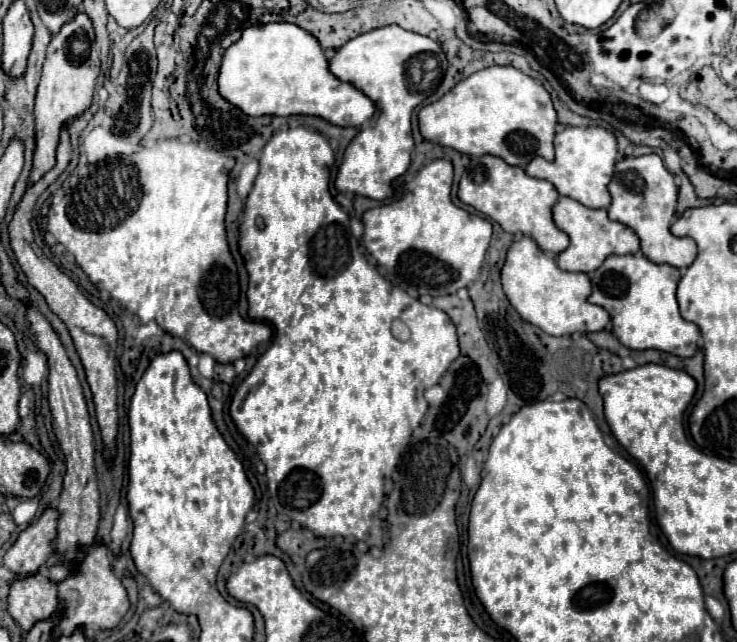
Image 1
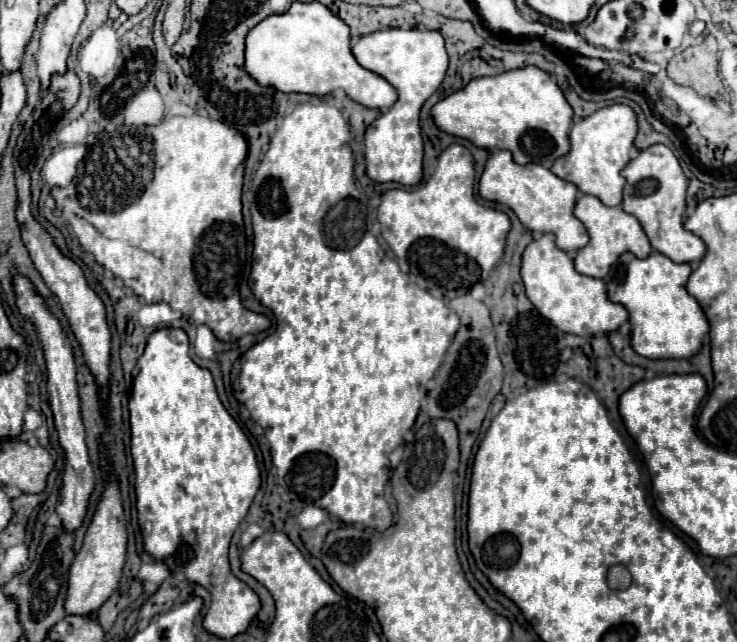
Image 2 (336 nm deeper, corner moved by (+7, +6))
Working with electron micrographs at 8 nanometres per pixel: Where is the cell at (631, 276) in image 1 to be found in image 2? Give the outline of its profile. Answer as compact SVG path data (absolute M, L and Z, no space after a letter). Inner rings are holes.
M657 251L647 259L625 253L611 267L605 277L609 299L627 307L631 345L639 355L649 359L683 359L693 357L701 349L703 335L709 331L709 321L697 299L685 289L689 275L689 263L675 263Z

